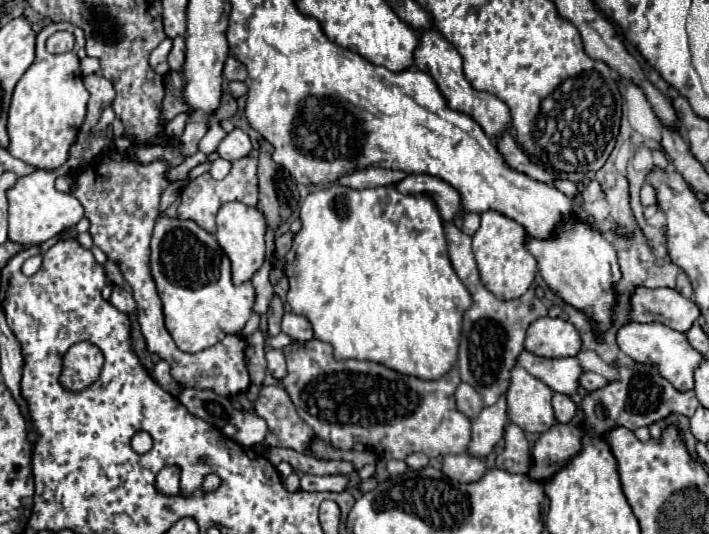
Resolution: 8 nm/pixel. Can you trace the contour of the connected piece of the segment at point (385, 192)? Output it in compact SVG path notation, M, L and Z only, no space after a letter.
M331 185L319 191L313 191L301 203L301 231L293 239L293 249L287 255L285 275L289 279L287 303L293 313L307 317L313 325L315 337L333 347L333 355L337 359L367 359L381 363L389 369L397 369L405 375L415 375L421 379L439 379L457 363L457 347L461 337L461 319L463 313L471 307L471 295L465 285L459 281L457 273L447 255L447 239L443 229L443 219L435 201L429 195L403 195L395 187L377 187L377 189L349 189L343 185Z

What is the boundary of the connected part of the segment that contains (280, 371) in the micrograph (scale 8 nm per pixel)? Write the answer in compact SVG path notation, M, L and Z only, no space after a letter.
M269 349L267 351L267 369L269 369L269 373L277 381L285 379L285 375L287 375L287 363L285 363L283 351L279 351L279 349Z

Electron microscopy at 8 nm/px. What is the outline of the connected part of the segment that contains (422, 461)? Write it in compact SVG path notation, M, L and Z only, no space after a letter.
M411 453L405 463L411 467L411 469L423 469L427 463L429 463L429 457L425 453Z

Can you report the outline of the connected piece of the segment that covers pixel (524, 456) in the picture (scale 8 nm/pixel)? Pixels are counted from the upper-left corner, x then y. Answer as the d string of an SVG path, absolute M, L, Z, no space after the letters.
M515 423L505 429L505 449L497 457L497 467L509 473L527 473L529 469L529 443L523 429Z

